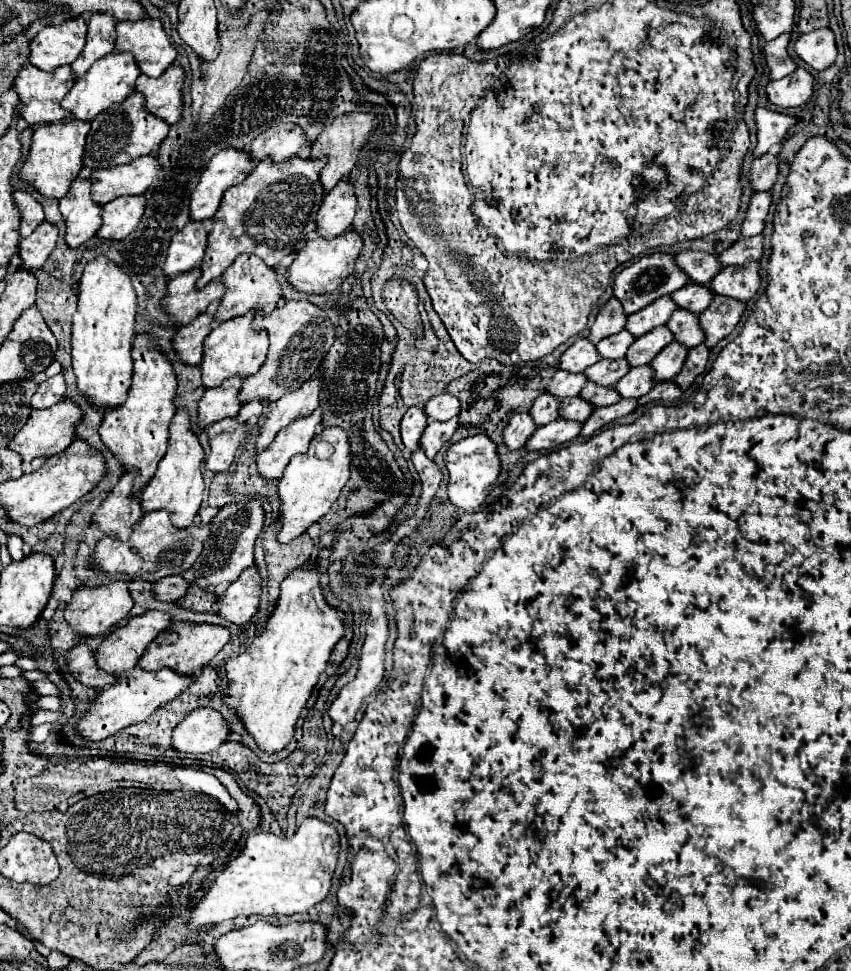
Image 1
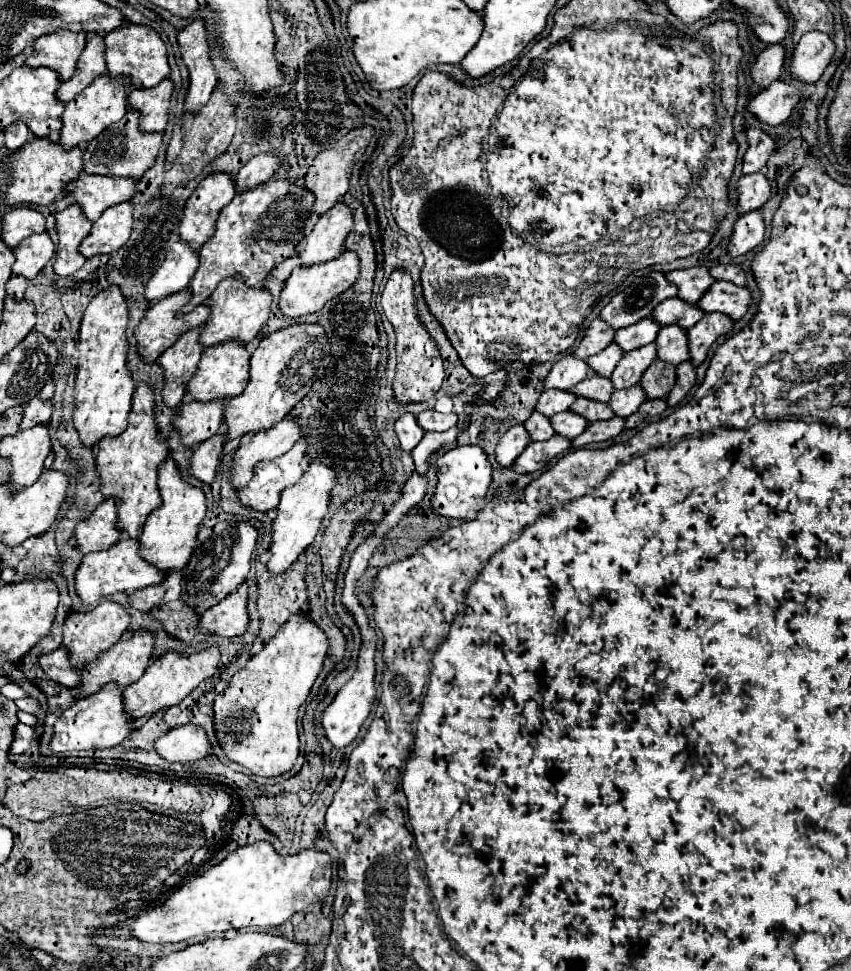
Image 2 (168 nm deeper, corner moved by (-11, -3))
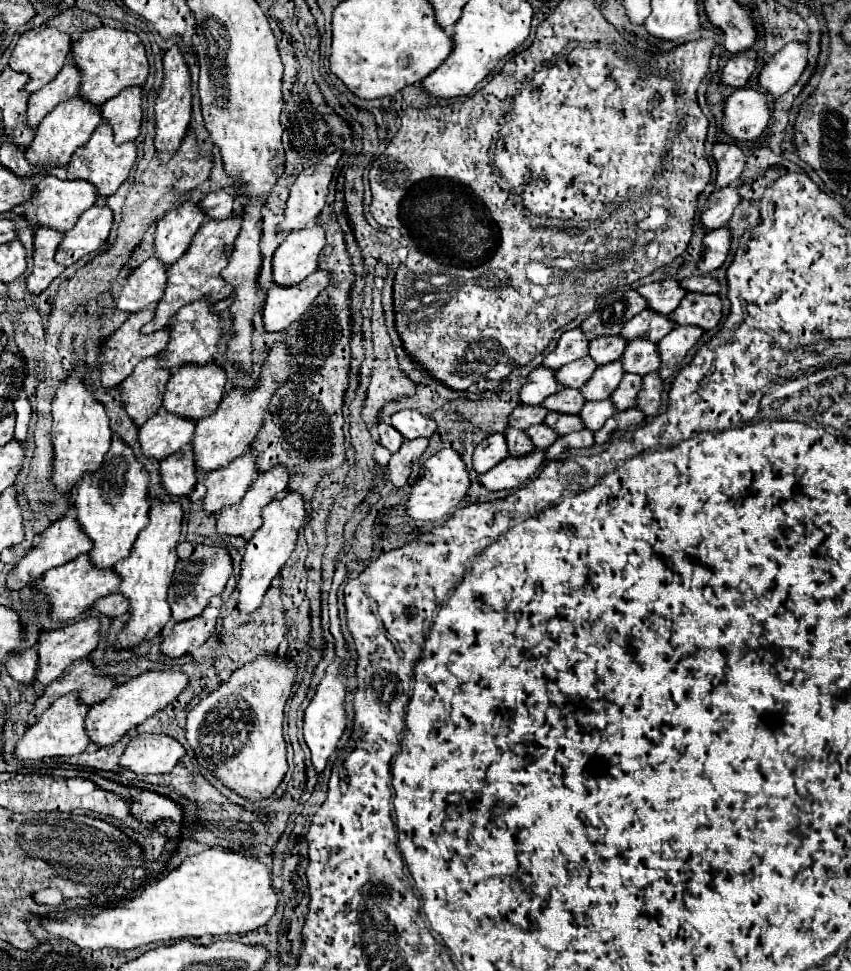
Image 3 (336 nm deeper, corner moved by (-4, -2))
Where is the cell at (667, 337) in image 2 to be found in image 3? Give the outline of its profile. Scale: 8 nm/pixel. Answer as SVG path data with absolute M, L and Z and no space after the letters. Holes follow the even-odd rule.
M637 338L637 340L629 342L621 356L621 366L625 372L639 374L639 376L655 372L659 368L657 346L645 338Z

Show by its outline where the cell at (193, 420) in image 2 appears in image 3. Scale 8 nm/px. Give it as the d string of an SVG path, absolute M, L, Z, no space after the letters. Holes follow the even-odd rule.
M163 408L149 418L139 428L139 444L143 456L163 460L175 452L179 452L185 444L191 442L195 422L187 418L173 416Z

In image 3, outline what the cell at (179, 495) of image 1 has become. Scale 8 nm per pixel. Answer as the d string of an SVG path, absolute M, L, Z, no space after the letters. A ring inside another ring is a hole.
M153 502L149 510L149 524L139 532L131 556L113 566L113 570L121 578L117 592L129 600L129 618L125 620L125 626L115 640L115 650L129 650L143 642L157 640L159 632L171 620L167 588L177 564L175 548L181 538L181 520L183 510L177 502Z

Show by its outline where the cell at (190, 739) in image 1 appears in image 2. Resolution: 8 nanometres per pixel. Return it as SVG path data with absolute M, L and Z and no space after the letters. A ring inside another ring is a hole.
M182 725L170 729L154 743L160 757L172 763L200 761L212 753L212 743L200 725Z

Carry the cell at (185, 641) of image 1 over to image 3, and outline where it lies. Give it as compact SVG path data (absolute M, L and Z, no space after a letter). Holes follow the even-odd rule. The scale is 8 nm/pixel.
M147 672L141 674L137 678L131 678L129 682L117 686L113 690L113 696L105 702L93 704L89 708L89 714L85 718L85 732L89 736L89 740L93 744L97 744L99 748L107 748L117 744L117 740L121 740L133 726L143 724L149 716L153 716L155 712L159 712L161 708L165 708L179 692L183 692L183 688L187 686L187 676L183 672Z

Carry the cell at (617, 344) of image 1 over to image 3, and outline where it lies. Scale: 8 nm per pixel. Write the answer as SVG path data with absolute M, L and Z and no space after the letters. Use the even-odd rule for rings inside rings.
M585 356L581 360L575 360L573 364L565 364L565 368L559 368L555 372L555 380L563 388L581 388L591 378L595 368L597 364L589 356Z

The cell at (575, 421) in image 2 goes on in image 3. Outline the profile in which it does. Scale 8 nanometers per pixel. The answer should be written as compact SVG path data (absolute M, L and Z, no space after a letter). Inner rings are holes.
M537 424L537 426L533 426L533 428L527 428L525 434L527 434L529 440L533 442L533 446L535 446L535 448L541 448L541 450L549 448L549 446L557 440L557 432L555 432L553 428L547 428L545 424Z

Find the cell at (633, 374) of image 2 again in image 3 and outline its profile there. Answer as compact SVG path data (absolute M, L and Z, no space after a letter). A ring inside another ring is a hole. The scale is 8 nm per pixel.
M611 362L605 366L599 366L597 372L593 372L589 384L581 386L581 394L585 396L585 402L593 402L593 400L607 400L613 390L617 388L617 384L623 378L623 368L621 362Z

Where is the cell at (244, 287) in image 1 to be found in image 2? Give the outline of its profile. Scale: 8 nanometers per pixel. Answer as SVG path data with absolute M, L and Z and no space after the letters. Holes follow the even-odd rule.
M226 277L224 281L218 283L214 293L206 301L212 307L212 313L206 321L206 329L200 335L202 345L214 345L230 339L240 339L244 343L252 341L264 327L264 323L270 317L270 307L272 307L272 293L264 287L248 287L244 281L238 277Z

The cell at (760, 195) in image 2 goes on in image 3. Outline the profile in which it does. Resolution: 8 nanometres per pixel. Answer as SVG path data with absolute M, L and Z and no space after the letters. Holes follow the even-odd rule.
M721 188L721 190L715 190L709 198L707 198L707 204L701 208L699 212L699 218L701 218L701 224L707 232L711 230L717 230L717 228L723 228L727 224L727 220L731 218L735 206L741 202L739 194L737 194L737 188Z

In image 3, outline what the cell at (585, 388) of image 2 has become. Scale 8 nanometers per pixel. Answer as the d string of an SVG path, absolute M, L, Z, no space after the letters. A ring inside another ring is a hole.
M563 388L557 394L553 394L541 402L541 406L547 408L549 412L561 412L561 414L577 414L583 408L583 404L585 404L585 400L583 400L581 392L569 390L569 388Z

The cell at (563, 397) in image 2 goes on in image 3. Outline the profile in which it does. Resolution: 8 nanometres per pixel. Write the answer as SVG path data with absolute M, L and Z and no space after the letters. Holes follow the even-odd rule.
M517 406L511 412L511 416L507 420L507 426L517 428L517 430L525 430L529 426L541 424L545 414L547 414L547 410L543 406Z

